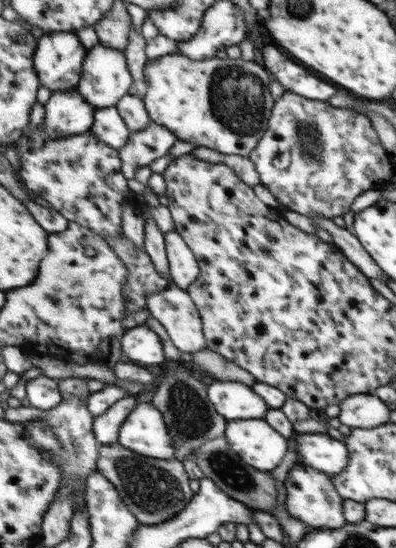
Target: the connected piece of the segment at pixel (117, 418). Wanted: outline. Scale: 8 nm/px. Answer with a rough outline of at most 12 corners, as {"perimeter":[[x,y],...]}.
{"perimeter":[[126,395],[102,416],[94,432],[103,445],[119,442],[120,430],[138,406]]}

